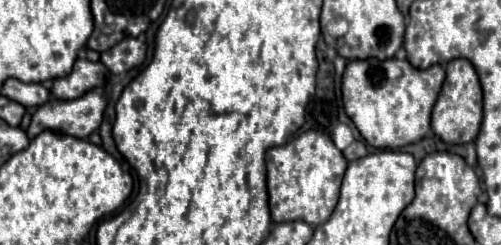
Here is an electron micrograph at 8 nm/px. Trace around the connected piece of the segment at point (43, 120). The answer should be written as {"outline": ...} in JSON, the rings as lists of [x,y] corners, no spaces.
{"outline":[[[92,89],[74,101],[52,99],[38,107],[26,133],[30,139],[34,139],[38,133],[50,129],[58,135],[86,139],[94,129],[98,129],[104,107],[106,99],[102,97],[102,89]]]}

